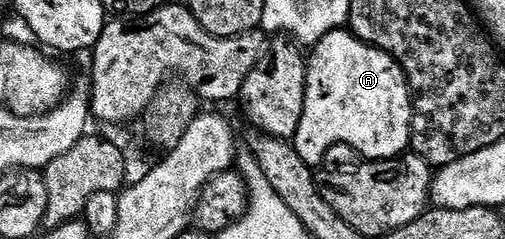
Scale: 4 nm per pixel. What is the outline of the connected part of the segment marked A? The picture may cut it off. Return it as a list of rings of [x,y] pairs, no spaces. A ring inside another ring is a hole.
[[[341,29],[339,31],[332,31],[326,37],[322,37],[311,48],[310,54],[306,59],[306,66],[308,68],[308,76],[306,77],[306,85],[304,86],[304,112],[302,113],[302,121],[296,130],[296,137],[294,146],[296,152],[302,157],[302,161],[306,161],[309,167],[316,169],[321,166],[320,163],[324,159],[324,154],[327,153],[331,147],[336,147],[341,143],[344,147],[353,147],[358,154],[364,155],[365,160],[375,161],[377,159],[395,159],[409,150],[412,141],[412,92],[408,86],[408,78],[404,76],[404,71],[400,64],[392,58],[391,55],[384,51],[379,51],[376,47],[364,43],[361,39],[357,39],[352,34],[351,30]]]

